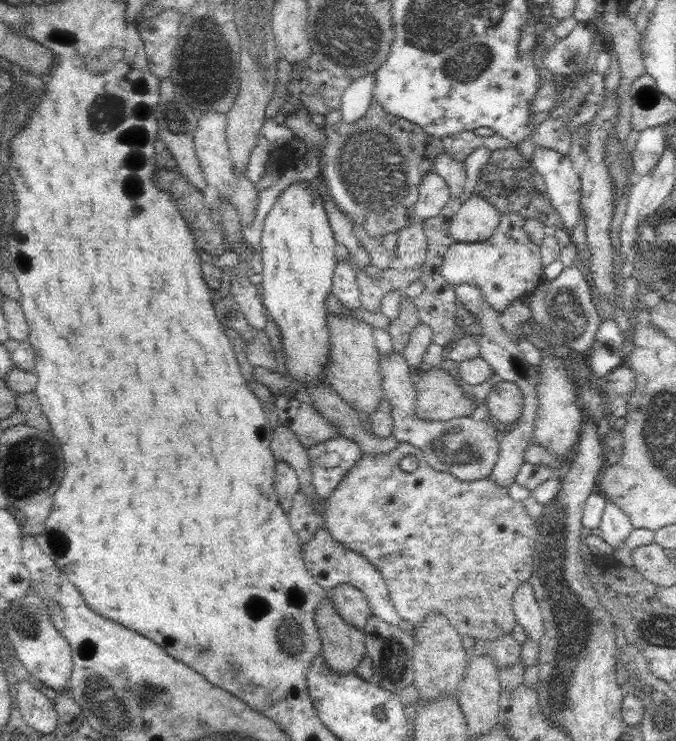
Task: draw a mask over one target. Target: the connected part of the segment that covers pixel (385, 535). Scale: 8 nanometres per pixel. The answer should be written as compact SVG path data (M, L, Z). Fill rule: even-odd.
M399 442L399 446L389 454L363 452L363 458L351 466L323 504L327 508L325 528L333 542L363 556L381 572L389 600L405 626L415 628L421 626L427 616L443 614L461 638L469 636L487 642L513 632L517 620L511 598L515 590L531 578L537 530L521 502L511 500L507 490L495 484L493 478L475 482L459 480L449 472L431 468L419 448ZM407 454L417 458L417 468L413 472L403 472L399 466L399 460Z

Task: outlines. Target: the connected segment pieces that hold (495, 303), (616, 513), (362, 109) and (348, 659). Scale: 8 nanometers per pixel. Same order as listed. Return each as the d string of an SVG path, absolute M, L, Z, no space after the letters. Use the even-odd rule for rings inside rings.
M503 212L497 232L485 242L455 242L443 254L441 276L453 288L457 284L475 284L481 288L487 304L495 312L505 312L517 298L527 298L543 280L543 266L539 260L539 246L535 246L523 230L525 220L517 214Z
M607 500L605 510L601 514L601 522L599 522L599 538L603 542L607 542L607 546L611 550L617 550L619 546L623 546L623 542L631 530L633 530L633 526L631 526L629 518L625 516L625 512L621 508L617 508L611 500Z
M367 74L357 78L351 86L347 86L347 90L341 96L341 108L339 108L343 124L355 124L365 116L373 100L371 98L373 82L375 82L375 74Z
M331 594L325 596L315 612L315 626L321 638L321 656L333 674L357 672L359 662L367 656L365 638L359 628L345 622L333 608Z

